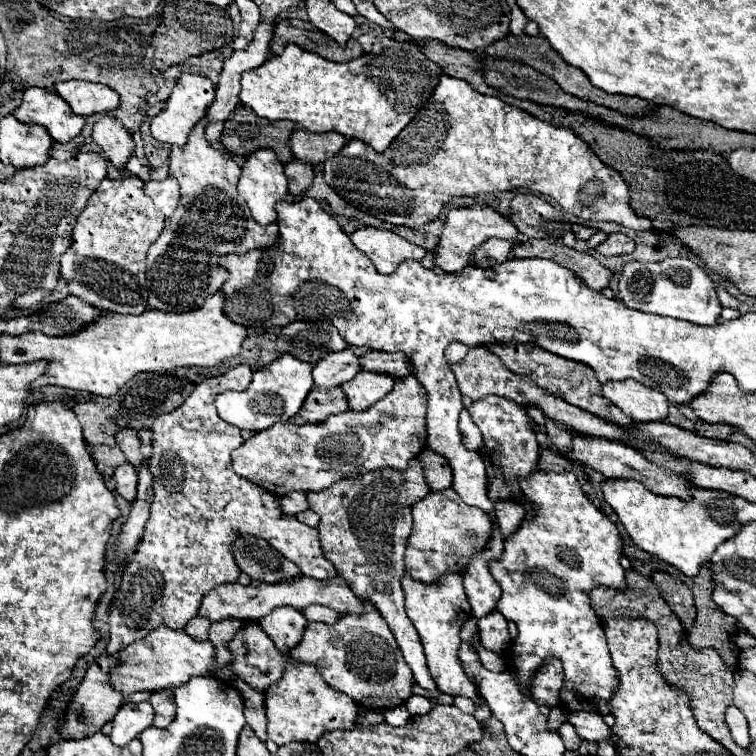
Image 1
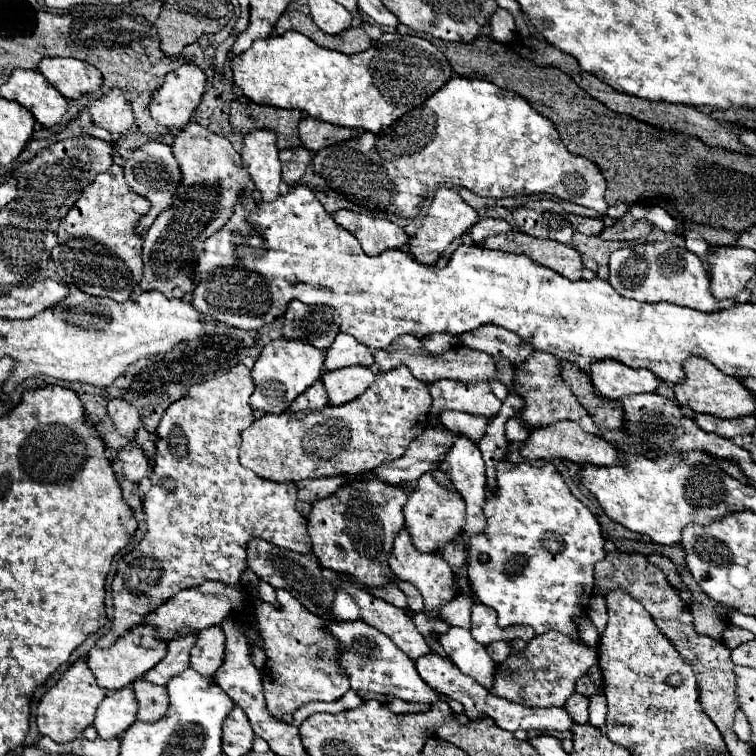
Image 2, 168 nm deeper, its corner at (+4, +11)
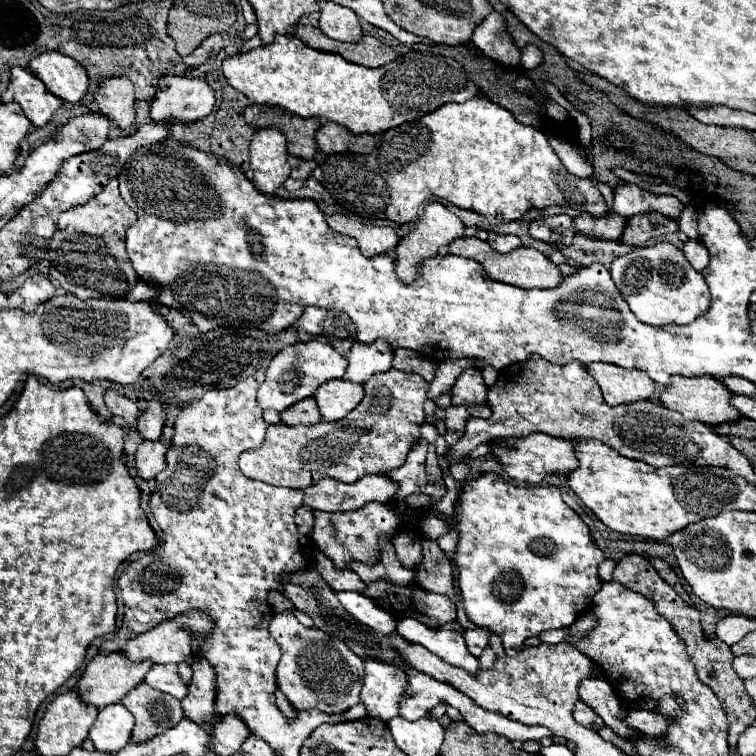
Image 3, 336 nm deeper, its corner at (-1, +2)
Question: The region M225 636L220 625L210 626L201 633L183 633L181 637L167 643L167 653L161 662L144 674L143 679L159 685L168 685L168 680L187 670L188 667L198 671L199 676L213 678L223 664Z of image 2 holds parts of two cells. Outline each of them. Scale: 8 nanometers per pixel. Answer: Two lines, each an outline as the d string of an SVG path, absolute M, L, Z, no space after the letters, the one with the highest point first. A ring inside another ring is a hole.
M220 625L210 626L197 633L196 641L189 654L189 667L199 676L213 678L223 664L225 636Z
M183 633L181 637L167 643L167 653L161 662L144 674L143 679L159 685L168 685L168 680L187 670L189 654L197 633Z

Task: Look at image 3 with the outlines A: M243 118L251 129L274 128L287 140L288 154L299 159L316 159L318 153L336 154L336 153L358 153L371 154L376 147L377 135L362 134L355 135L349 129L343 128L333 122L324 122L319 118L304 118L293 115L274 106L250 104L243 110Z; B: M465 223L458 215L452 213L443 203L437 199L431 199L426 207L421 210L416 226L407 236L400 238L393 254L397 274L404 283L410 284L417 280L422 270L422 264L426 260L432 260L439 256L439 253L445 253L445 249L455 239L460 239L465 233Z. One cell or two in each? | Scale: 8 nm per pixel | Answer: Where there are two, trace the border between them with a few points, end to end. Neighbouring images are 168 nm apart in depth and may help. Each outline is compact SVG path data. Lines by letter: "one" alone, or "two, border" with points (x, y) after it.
A: two, border (322, 121), (314, 133), (318, 152)
B: one

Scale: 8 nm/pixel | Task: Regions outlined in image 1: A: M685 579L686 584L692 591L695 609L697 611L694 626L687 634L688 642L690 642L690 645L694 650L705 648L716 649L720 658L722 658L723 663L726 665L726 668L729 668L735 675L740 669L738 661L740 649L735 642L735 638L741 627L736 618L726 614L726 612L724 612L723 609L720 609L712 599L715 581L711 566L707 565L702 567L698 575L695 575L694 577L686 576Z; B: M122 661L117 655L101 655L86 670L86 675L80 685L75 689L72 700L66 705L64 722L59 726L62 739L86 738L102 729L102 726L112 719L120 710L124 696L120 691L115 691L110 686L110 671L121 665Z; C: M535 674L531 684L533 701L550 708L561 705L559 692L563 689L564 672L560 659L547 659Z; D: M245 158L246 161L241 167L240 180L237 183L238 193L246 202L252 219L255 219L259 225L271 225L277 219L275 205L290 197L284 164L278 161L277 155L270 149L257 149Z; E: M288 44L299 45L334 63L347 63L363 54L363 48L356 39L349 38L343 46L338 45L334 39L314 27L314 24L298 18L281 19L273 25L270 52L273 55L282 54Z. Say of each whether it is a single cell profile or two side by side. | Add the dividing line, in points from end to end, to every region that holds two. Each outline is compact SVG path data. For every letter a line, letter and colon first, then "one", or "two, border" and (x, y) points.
A: one
B: one
C: one
D: one
E: one

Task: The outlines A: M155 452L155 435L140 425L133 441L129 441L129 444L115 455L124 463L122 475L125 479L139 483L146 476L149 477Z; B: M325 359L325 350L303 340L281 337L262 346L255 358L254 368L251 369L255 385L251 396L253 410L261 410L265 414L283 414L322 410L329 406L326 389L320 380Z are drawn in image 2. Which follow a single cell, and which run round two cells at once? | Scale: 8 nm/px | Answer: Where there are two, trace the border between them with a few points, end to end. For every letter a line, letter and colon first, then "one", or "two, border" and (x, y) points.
A: two, border (132, 442), (145, 453), (151, 463)
B: two, border (319, 380), (314, 381), (299, 395), (285, 409), (285, 412)

